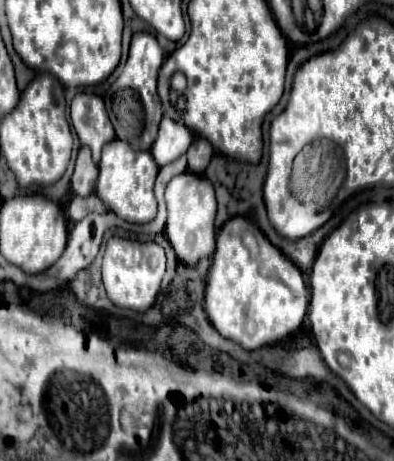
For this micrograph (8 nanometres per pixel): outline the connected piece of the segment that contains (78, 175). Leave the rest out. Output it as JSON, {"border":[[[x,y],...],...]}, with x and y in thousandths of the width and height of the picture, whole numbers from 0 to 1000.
{"border":[[[206,319],[195,349],[190,349],[190,371],[180,384],[180,410],[190,423],[201,427],[221,427],[241,414],[241,397],[246,397],[246,380],[251,367],[231,345],[231,323],[226,319]]]}

